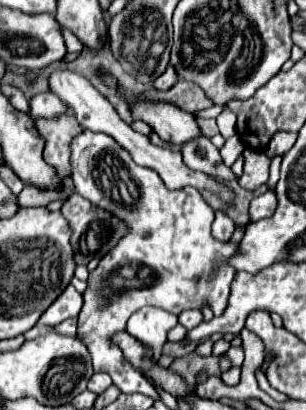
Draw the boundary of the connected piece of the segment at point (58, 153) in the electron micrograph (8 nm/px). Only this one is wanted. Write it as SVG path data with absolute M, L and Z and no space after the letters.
M63 113L55 119L33 119L39 135L45 139L43 159L55 169L57 179L63 183L71 177L71 139L83 131L75 125L73 113Z

